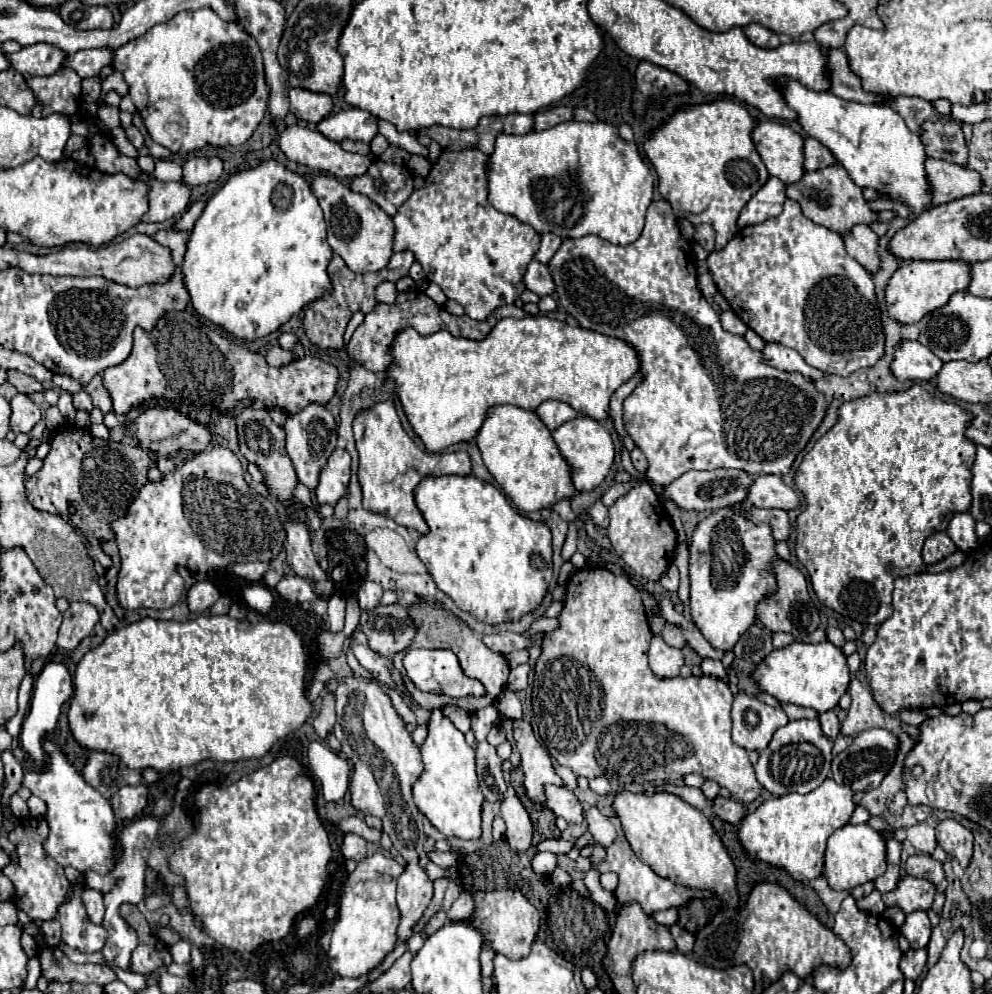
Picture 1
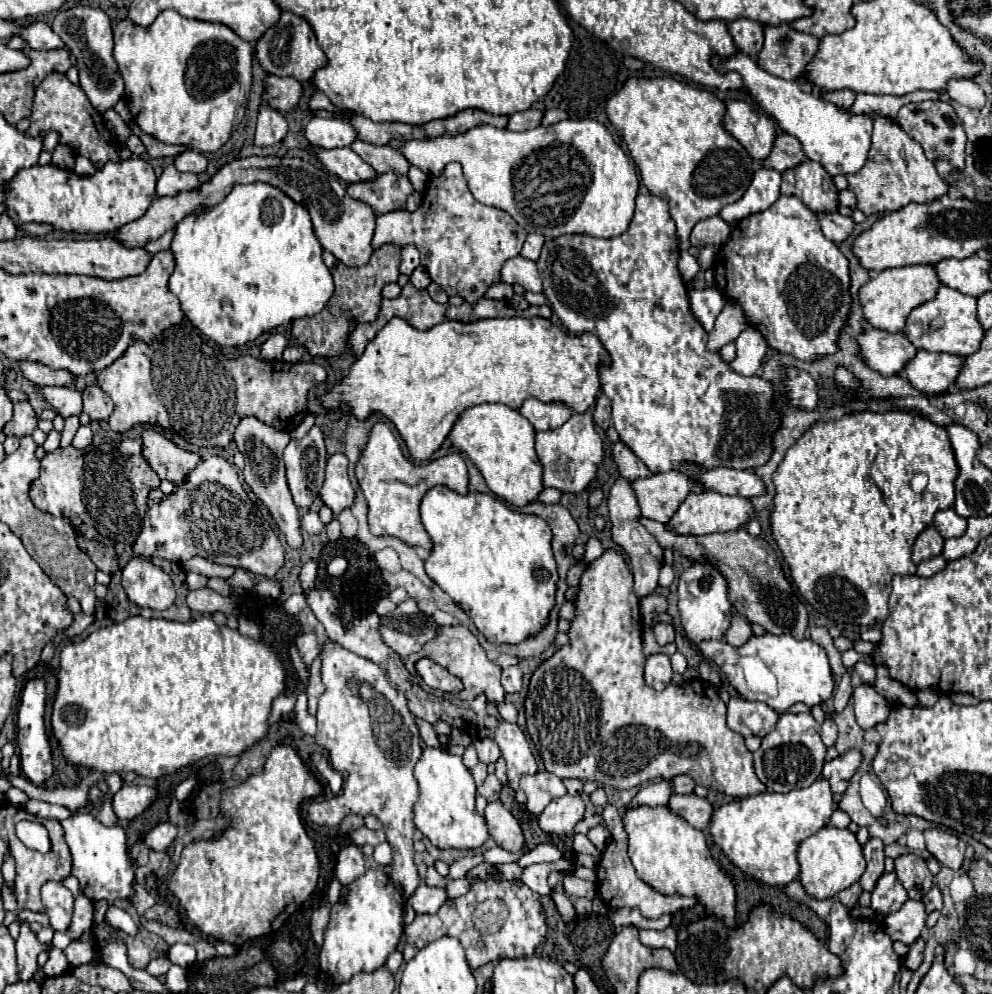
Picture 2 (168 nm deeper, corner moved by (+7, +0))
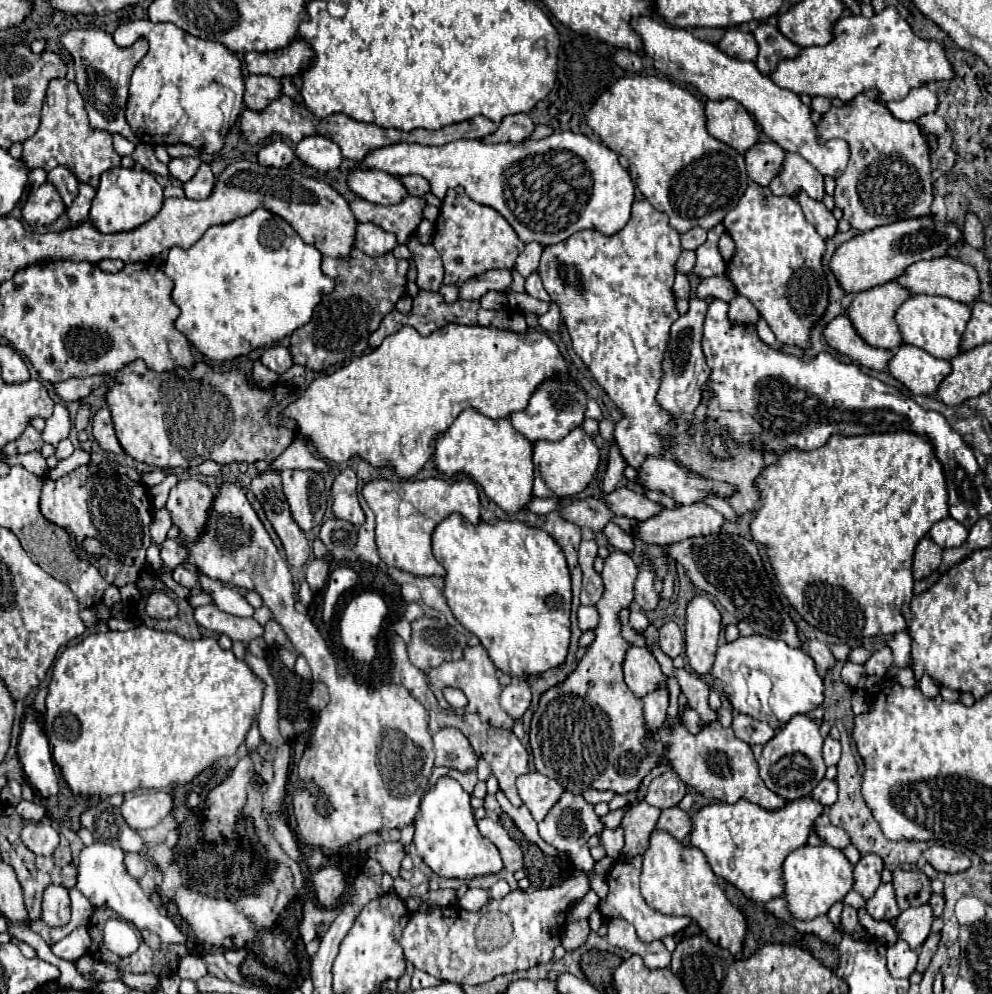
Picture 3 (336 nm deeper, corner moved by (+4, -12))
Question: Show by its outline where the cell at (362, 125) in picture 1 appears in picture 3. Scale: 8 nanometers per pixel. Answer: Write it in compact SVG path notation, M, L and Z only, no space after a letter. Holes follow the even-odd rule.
M305 137L297 143L295 147L295 155L309 167L317 169L317 171L333 171L341 165L343 157L339 153L339 147L327 139L327 137Z

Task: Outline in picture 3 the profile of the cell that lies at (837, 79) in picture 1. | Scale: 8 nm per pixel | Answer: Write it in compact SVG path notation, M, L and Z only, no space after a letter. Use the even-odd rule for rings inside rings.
M759 23L759 27L753 29L753 37L759 45L759 55L757 55L757 69L763 75L769 75L775 71L775 65L783 57L795 57L799 55L799 47L791 43L779 29L771 23Z

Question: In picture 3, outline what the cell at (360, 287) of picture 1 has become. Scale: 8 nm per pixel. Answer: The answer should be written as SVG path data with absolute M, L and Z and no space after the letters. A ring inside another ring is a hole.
M357 247L347 257L323 257L323 273L335 279L335 289L315 307L311 321L291 335L293 361L311 371L321 371L347 357L363 355L369 347L369 335L405 295L407 269L407 259L397 259L391 253L369 257Z

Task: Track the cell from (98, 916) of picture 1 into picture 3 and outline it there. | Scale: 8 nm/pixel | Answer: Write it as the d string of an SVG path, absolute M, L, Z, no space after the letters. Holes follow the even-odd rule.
M77 927L73 929L65 939L57 941L51 951L59 957L59 959L65 959L65 961L75 961L79 957L83 957L87 953L91 945L91 937L87 933L87 927Z

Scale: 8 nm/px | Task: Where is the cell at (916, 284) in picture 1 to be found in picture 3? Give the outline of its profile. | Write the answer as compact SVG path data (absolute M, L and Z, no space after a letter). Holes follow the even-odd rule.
M893 281L885 283L885 285L877 285L873 289L861 291L853 297L849 309L847 309L847 317L851 319L857 335L871 347L879 347L879 349L887 349L887 351L895 351L903 339L899 337L899 329L895 325L895 309L909 297L907 289L903 289L901 285L895 285Z

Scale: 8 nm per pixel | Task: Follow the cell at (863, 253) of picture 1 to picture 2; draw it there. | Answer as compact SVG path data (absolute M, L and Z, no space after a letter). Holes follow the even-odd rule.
M822 213L822 215L818 215L818 223L822 227L824 237L836 245L842 243L844 239L848 239L854 231L854 219L844 217L840 213Z

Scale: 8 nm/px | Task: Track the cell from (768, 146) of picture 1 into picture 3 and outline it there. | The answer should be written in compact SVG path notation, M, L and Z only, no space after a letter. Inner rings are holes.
M723 99L723 101L705 101L705 127L707 131L737 149L739 153L745 153L759 141L759 131L751 115L745 111L743 105L739 105L733 99Z

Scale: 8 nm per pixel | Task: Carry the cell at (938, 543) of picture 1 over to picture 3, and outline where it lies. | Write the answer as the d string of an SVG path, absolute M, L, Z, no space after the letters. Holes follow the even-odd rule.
M925 535L915 547L913 577L915 579L925 579L933 571L937 571L937 567L941 563L941 553L943 553L943 549L939 549L939 545L935 545L929 535Z

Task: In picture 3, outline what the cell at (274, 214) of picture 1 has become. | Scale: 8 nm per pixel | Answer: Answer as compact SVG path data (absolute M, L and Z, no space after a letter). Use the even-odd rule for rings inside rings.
M257 209L227 225L211 227L189 249L171 247L163 271L175 283L173 303L181 309L175 327L201 355L213 361L249 355L253 349L271 347L275 341L291 335L311 319L315 305L335 287L335 281L321 271L321 253L317 247L307 245L287 221L267 209Z

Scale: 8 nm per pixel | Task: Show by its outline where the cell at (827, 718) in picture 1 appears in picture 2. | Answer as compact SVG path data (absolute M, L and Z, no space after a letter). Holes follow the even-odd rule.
M824 719L824 723L822 723L822 731L820 731L820 733L822 733L822 741L824 741L824 745L826 745L826 747L832 747L834 741L836 741L836 735L838 735L834 719Z

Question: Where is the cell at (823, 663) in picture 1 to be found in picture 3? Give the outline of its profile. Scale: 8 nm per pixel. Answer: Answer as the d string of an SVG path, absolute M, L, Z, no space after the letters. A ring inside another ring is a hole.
M757 633L739 637L733 643L718 647L711 675L716 689L729 699L731 707L737 713L767 721L773 729L777 729L777 723L785 725L793 715L809 713L823 703L825 687L813 659L801 649L793 649L779 639L763 637ZM763 675L767 675L771 681L767 697L763 695Z

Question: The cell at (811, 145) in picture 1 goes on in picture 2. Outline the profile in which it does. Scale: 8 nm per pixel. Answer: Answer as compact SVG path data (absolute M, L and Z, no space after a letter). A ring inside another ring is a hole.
M778 131L778 139L776 145L768 157L768 161L764 161L762 165L768 169L776 169L776 171L786 171L792 167L798 167L800 163L804 163L808 157L802 151L802 145L796 137Z

